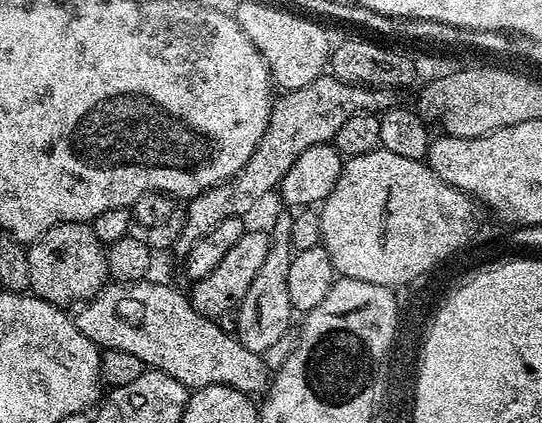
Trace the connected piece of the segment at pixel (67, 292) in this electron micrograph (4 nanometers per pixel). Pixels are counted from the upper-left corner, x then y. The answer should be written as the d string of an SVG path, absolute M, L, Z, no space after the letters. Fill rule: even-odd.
M61 223L47 231L28 247L28 273L30 274L30 291L38 298L63 309L69 303L81 305L87 299L93 299L108 283L106 270L106 247L96 237L90 223Z

